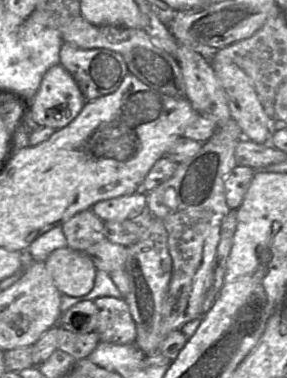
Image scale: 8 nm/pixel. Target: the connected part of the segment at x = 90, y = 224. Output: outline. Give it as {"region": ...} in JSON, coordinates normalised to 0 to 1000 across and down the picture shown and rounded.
{"region":[[[317,553],[289,556],[216,593],[233,653],[300,664],[314,651],[355,638],[362,587]]]}

